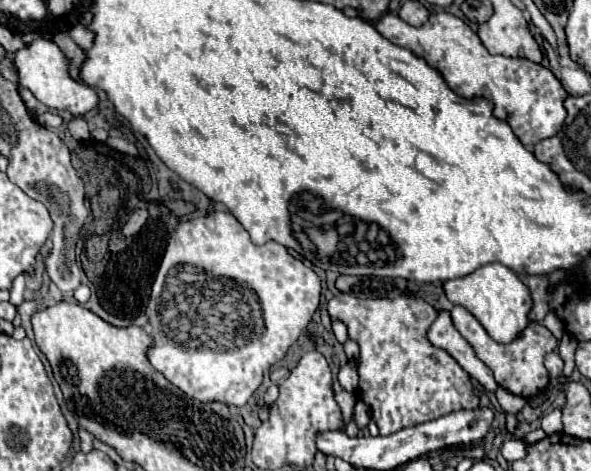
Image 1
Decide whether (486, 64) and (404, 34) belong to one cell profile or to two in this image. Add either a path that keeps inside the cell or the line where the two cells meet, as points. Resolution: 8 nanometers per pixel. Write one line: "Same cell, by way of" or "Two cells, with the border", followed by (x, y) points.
Same cell, by way of (478, 61), (446, 45), (436, 37)

